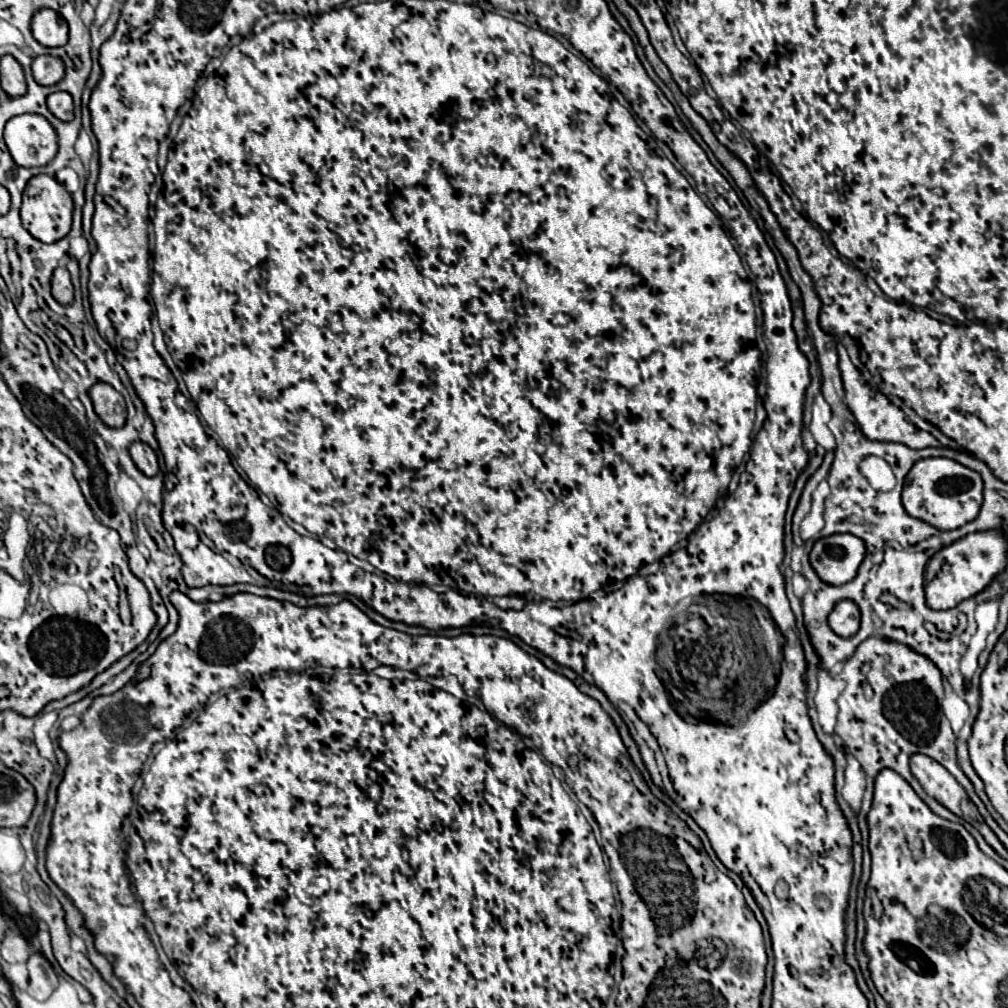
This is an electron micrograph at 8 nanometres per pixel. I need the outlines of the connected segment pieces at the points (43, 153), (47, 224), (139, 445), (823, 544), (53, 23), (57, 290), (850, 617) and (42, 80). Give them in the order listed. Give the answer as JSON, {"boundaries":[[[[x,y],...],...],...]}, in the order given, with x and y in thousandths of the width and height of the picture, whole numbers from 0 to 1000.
{"boundaries":[[[[22,113],[8,119],[4,141],[12,159],[22,167],[46,165],[58,149],[54,127],[38,113]]],[[[40,173],[34,175],[22,194],[22,206],[20,206],[20,218],[22,224],[40,240],[44,242],[54,242],[58,238],[62,238],[69,226],[71,226],[71,194],[65,190],[65,187],[56,181],[56,177]]],[[[133,438],[129,442],[129,452],[135,460],[135,464],[145,470],[145,472],[155,472],[157,470],[157,456],[155,456],[155,450],[153,446],[143,440],[143,438]]],[[[825,530],[808,538],[804,560],[815,577],[831,581],[849,571],[857,550],[857,538],[847,530]]],[[[40,10],[32,18],[32,34],[46,48],[63,46],[67,42],[67,24],[54,10]]],[[[56,266],[54,274],[52,274],[52,294],[56,296],[56,300],[60,302],[71,302],[73,298],[73,286],[69,280],[69,272],[63,266]]],[[[833,595],[827,601],[827,605],[821,609],[821,619],[831,631],[843,633],[845,629],[849,629],[853,621],[853,605],[849,605],[847,597]]],[[[50,54],[38,56],[32,62],[32,73],[40,85],[54,85],[63,75],[63,63],[58,58],[52,58]]]]}

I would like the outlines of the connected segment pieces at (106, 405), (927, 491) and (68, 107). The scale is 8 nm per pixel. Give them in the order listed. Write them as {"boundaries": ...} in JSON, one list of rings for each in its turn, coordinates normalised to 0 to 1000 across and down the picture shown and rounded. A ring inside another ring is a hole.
{"boundaries":[[[[97,379],[89,387],[89,397],[97,415],[109,425],[121,425],[125,419],[125,401],[119,389],[111,387],[109,381]]],[[[917,454],[909,458],[897,474],[895,502],[905,514],[911,514],[931,526],[948,526],[970,512],[974,490],[975,477],[970,468],[942,454]],[[943,473],[948,473],[948,478],[940,478]]],[[[54,91],[48,95],[48,109],[62,121],[69,121],[71,113],[71,95],[63,91]]]]}

